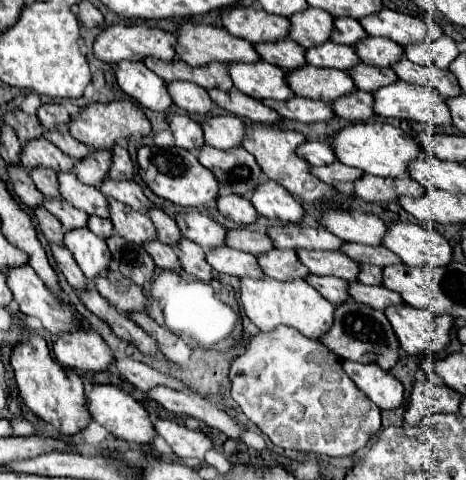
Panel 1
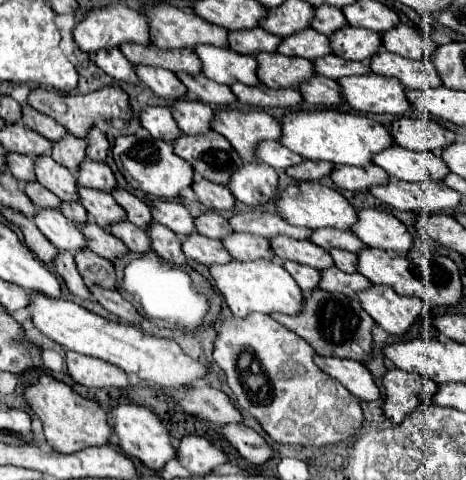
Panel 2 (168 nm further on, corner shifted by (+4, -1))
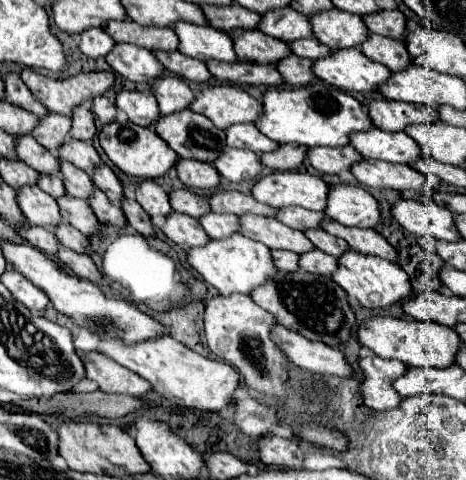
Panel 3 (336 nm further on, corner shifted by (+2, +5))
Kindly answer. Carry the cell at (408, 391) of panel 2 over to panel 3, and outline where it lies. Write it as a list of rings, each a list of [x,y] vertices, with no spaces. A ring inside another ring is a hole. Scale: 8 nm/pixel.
[[[378,356],[360,358],[360,370],[360,394],[368,408],[390,410],[400,404],[400,396],[392,388],[392,382],[406,372],[406,366],[400,360],[384,360]]]

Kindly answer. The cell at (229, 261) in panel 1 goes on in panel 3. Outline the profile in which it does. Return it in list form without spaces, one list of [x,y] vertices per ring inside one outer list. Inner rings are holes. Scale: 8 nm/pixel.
[[[172,212],[166,216],[166,224],[162,226],[162,232],[166,234],[166,238],[170,238],[174,244],[178,244],[182,248],[202,246],[208,240],[208,236],[206,236],[206,232],[202,232],[202,226],[198,224],[198,220],[186,216],[186,214],[180,214],[180,212]]]

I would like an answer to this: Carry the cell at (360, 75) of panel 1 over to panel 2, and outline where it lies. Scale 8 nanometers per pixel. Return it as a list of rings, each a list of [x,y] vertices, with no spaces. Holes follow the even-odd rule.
[[[328,54],[328,58],[316,60],[314,66],[316,66],[318,74],[322,74],[326,78],[334,78],[334,80],[340,80],[340,78],[346,78],[346,76],[372,74],[370,66],[366,66],[362,62],[348,62],[340,56],[334,56],[334,54]]]

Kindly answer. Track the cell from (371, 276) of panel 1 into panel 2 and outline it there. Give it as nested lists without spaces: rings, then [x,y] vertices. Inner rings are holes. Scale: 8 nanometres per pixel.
[[[330,250],[332,258],[334,258],[334,264],[336,268],[340,268],[342,272],[356,272],[356,266],[358,266],[358,256],[352,254],[352,252],[346,252],[346,250]]]

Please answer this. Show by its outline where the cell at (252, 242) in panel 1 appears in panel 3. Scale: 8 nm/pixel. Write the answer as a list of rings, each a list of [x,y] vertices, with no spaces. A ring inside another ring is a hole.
[[[168,190],[168,198],[170,198],[170,206],[176,212],[188,214],[192,218],[198,218],[206,212],[210,212],[210,204],[200,198],[198,194],[194,194],[192,190]]]

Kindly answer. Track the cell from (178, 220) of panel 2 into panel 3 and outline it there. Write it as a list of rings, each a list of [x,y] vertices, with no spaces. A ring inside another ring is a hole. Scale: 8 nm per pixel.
[[[142,180],[136,184],[136,200],[150,216],[166,216],[172,212],[168,192],[154,180]]]

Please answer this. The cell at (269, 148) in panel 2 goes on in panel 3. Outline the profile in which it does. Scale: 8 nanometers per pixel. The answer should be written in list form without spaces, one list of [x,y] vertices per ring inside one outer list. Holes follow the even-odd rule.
[[[232,124],[230,128],[226,128],[226,142],[228,142],[228,146],[248,148],[256,154],[272,152],[274,148],[278,148],[278,144],[274,144],[274,140],[270,140],[262,132],[258,132],[258,128],[254,124]]]

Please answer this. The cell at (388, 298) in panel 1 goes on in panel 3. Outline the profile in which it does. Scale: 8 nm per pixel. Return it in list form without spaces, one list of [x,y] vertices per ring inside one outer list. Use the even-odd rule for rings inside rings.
[[[314,248],[314,250],[302,252],[298,264],[300,264],[300,268],[306,270],[306,272],[312,272],[312,274],[326,274],[326,276],[330,276],[332,270],[336,268],[336,258],[330,256],[330,254],[324,254],[324,252],[318,250],[318,248]]]

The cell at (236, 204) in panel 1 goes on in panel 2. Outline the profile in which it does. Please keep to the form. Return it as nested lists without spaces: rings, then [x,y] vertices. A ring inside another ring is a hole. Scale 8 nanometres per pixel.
[[[204,178],[196,180],[192,190],[198,194],[200,202],[208,208],[208,210],[234,210],[236,198],[232,196],[232,192],[226,186],[220,184],[212,184]]]

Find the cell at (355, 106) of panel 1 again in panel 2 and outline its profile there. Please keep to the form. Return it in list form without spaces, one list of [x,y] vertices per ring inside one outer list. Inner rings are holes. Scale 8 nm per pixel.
[[[324,76],[308,80],[304,86],[300,86],[300,94],[308,104],[322,106],[322,108],[342,106],[346,102],[342,96],[340,84],[336,80],[324,78]]]

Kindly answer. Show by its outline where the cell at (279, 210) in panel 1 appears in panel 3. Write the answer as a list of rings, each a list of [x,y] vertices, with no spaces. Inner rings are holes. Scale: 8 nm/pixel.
[[[226,146],[222,154],[214,160],[214,166],[220,172],[220,176],[230,182],[256,180],[262,172],[262,162],[256,152],[230,146]]]

